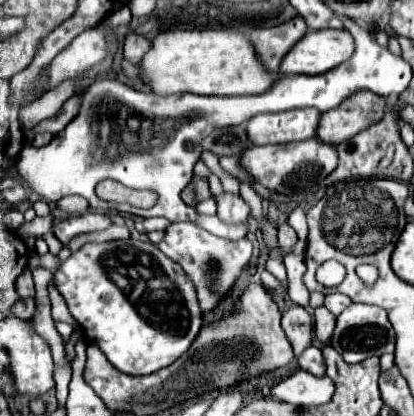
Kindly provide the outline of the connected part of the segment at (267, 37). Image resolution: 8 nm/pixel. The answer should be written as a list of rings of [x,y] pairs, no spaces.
[[[298,16],[286,24],[274,26],[274,28],[256,28],[250,34],[250,42],[260,54],[260,62],[264,62],[264,68],[272,74],[278,72],[280,62],[284,54],[308,32],[306,22]]]

